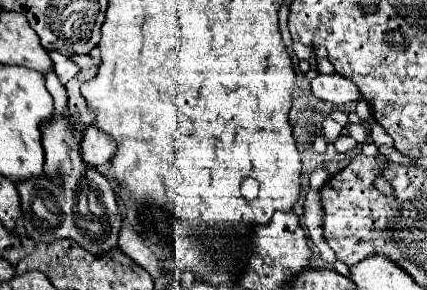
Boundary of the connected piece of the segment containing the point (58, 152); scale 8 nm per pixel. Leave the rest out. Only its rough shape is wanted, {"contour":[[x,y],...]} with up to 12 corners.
{"contour":[[82,75],[44,119],[44,175],[16,183],[34,241],[116,247],[110,181],[82,161]]}

